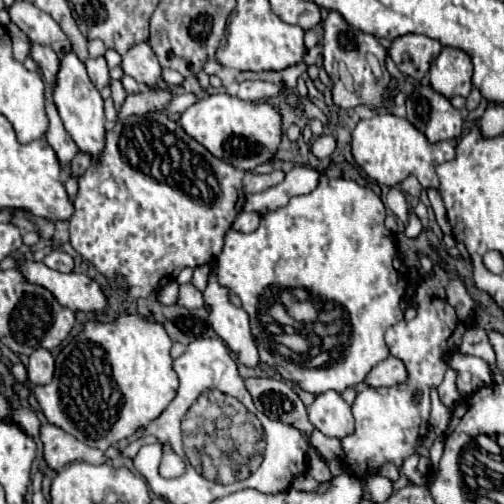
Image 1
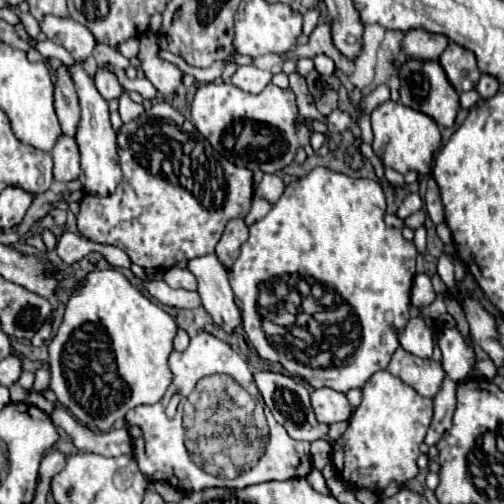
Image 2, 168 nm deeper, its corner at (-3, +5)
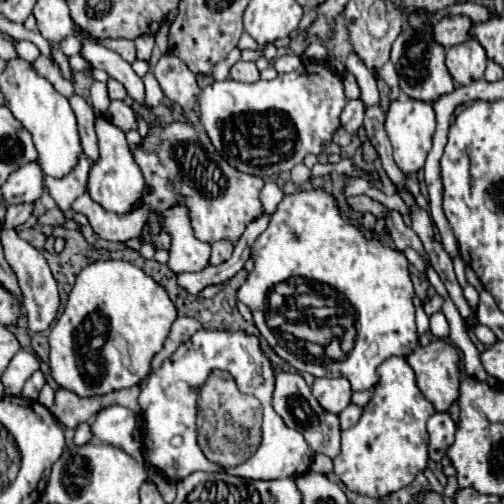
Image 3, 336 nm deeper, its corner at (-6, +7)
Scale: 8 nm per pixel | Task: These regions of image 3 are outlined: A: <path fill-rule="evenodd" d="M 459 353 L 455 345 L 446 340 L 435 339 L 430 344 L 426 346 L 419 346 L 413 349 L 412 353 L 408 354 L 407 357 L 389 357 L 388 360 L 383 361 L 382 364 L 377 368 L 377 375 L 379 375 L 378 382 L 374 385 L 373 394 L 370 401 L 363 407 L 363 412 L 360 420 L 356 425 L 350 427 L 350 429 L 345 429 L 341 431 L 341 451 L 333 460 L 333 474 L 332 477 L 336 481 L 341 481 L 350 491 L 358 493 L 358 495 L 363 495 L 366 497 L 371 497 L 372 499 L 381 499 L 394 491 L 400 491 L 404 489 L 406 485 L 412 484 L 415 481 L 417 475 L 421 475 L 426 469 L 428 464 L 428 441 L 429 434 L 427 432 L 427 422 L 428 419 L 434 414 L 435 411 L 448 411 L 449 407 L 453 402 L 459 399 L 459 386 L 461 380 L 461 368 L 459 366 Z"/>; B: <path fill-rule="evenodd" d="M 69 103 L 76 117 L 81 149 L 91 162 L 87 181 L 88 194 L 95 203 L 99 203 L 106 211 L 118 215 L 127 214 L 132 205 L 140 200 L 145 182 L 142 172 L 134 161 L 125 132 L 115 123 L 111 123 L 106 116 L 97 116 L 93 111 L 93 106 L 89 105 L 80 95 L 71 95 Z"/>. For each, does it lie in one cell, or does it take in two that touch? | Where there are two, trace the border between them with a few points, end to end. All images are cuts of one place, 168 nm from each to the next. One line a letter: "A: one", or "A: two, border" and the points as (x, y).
A: two, border (405, 358), (405, 361), (415, 375), (417, 388), (435, 410)
B: two, border (97, 116), (94, 119), (94, 132), (98, 155), (91, 162)

